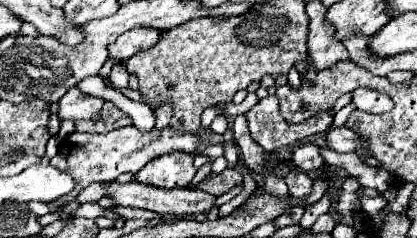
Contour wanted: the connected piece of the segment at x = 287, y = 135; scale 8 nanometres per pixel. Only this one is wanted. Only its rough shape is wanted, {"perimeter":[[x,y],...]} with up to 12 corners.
{"perimeter":[[267,96],[245,118],[267,152],[321,134],[333,110],[289,124],[279,98]]}

